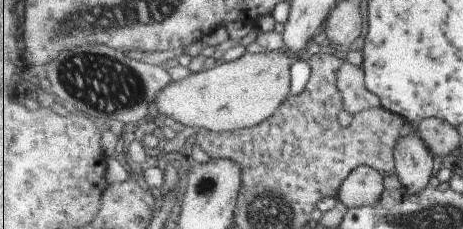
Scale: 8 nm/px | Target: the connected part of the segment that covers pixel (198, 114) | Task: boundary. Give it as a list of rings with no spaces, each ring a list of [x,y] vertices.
[[[284,51],[245,53],[232,62],[174,81],[158,95],[155,108],[193,129],[237,131],[255,127],[279,110],[292,93],[292,67],[295,59]]]

